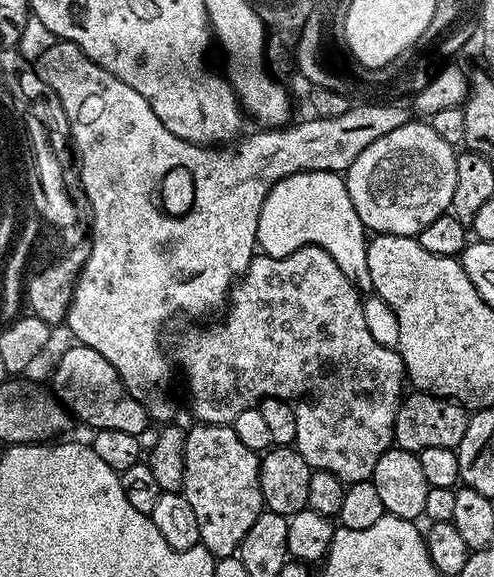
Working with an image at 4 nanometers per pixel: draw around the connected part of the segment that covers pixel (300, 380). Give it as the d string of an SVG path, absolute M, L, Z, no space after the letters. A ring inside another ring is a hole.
M318 246L299 248L286 258L253 256L243 276L232 285L226 301L228 317L209 328L186 329L176 344L174 364L184 371L195 419L201 424L231 425L242 410L257 407L268 396L285 400L298 418L294 447L313 470L334 474L345 485L371 480L378 458L394 444L394 422L406 392L406 373L399 351L387 348L372 333L360 299L360 289Z

